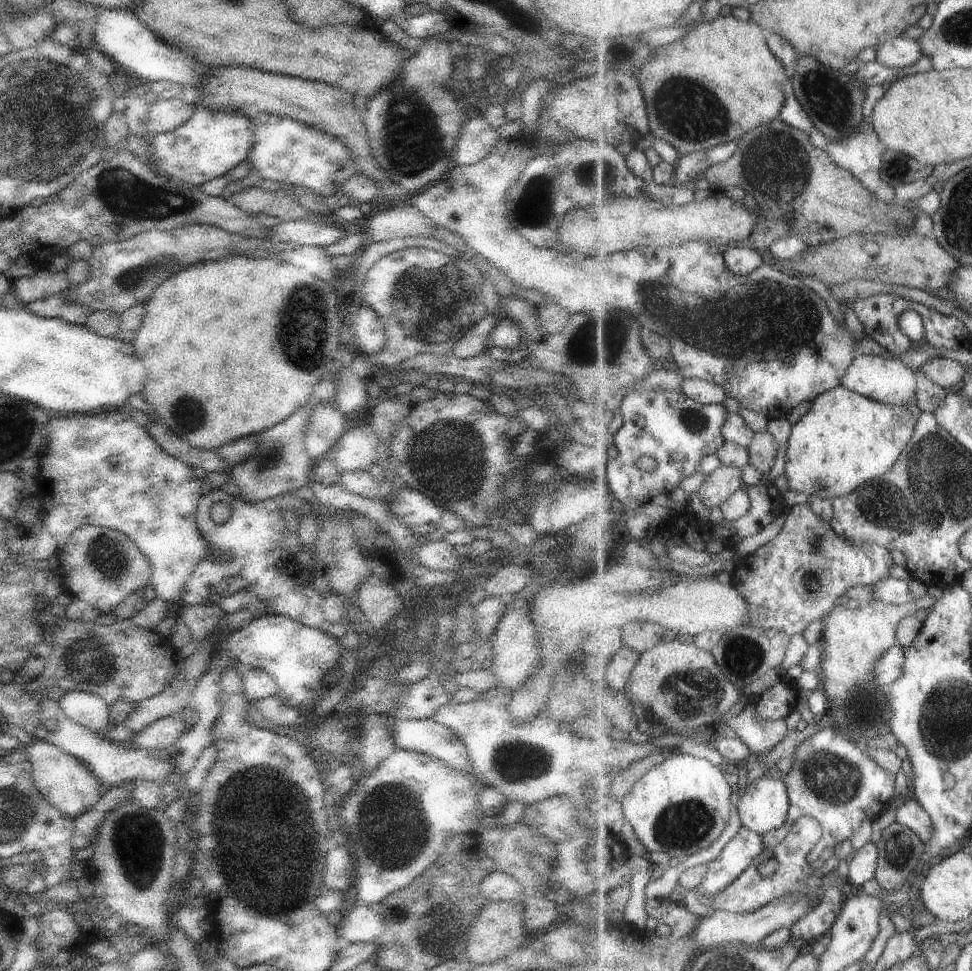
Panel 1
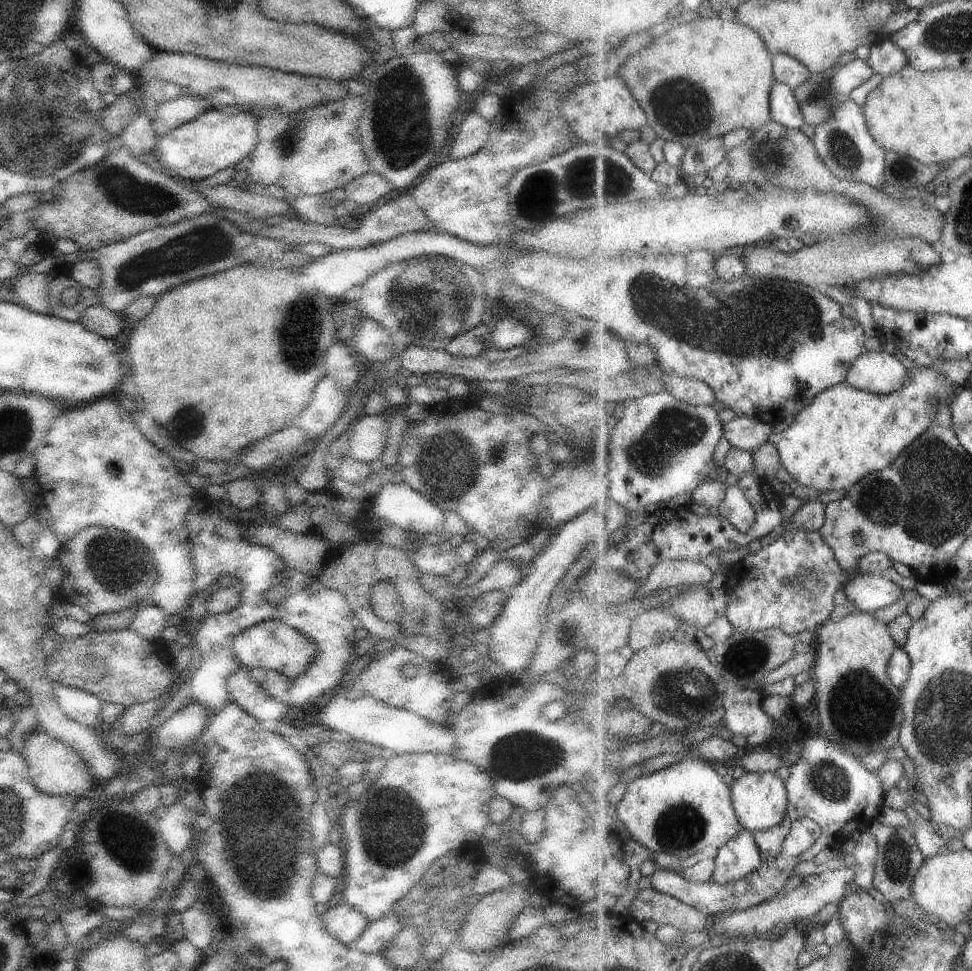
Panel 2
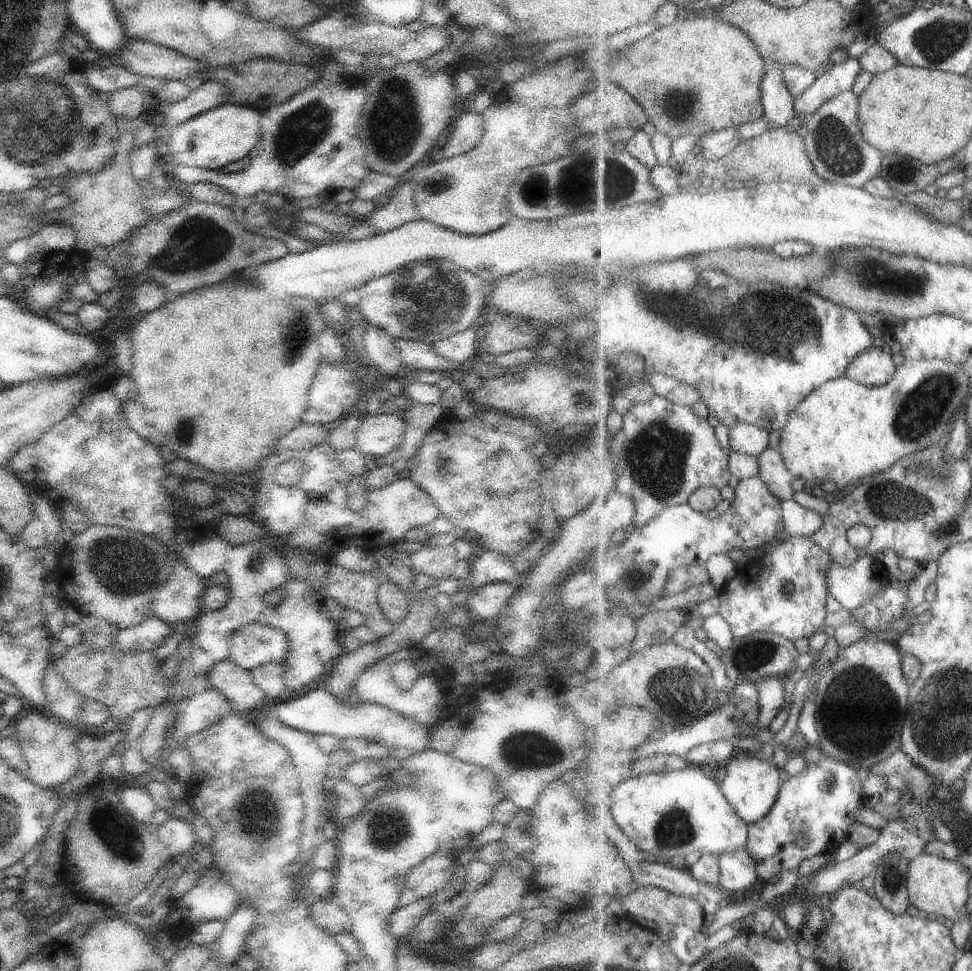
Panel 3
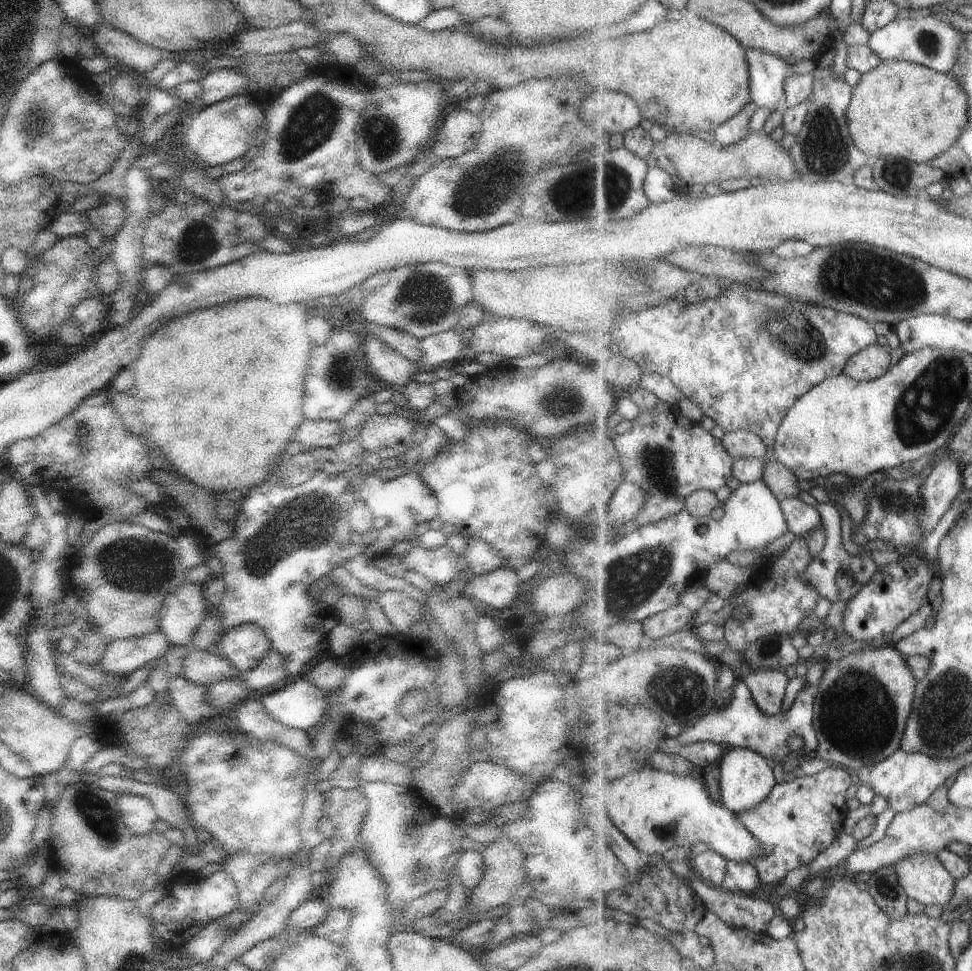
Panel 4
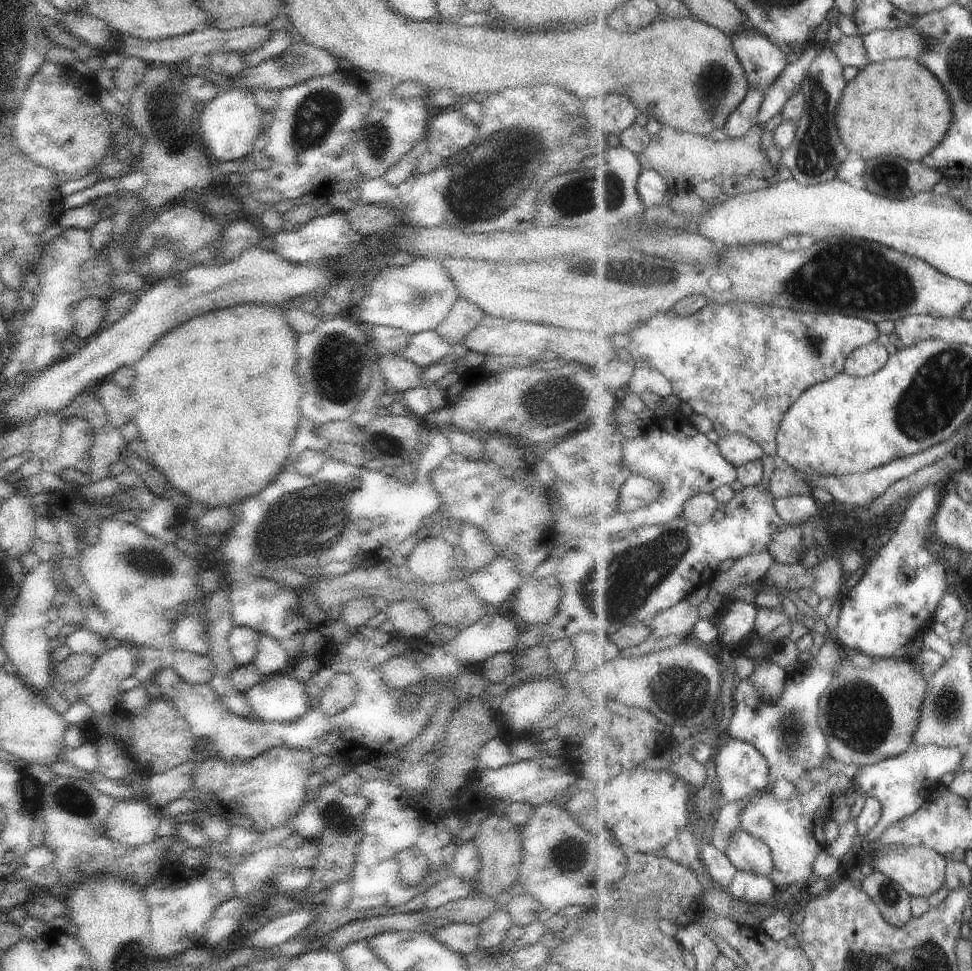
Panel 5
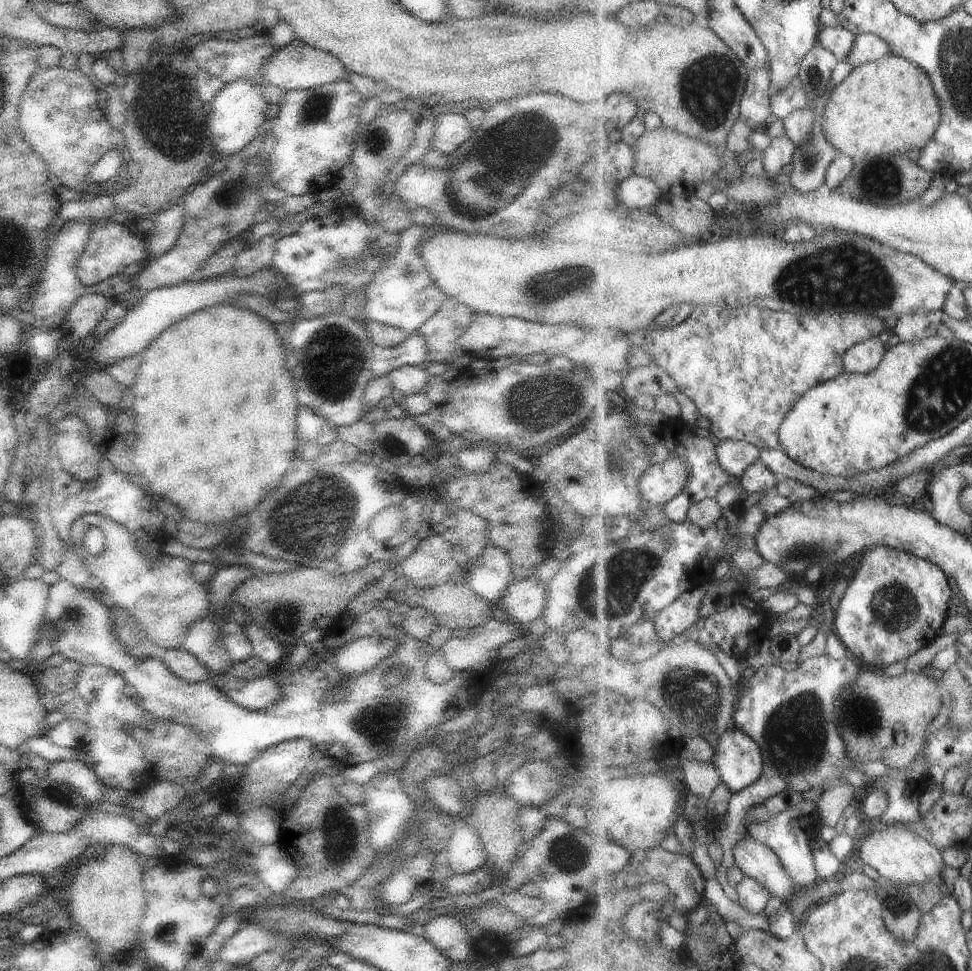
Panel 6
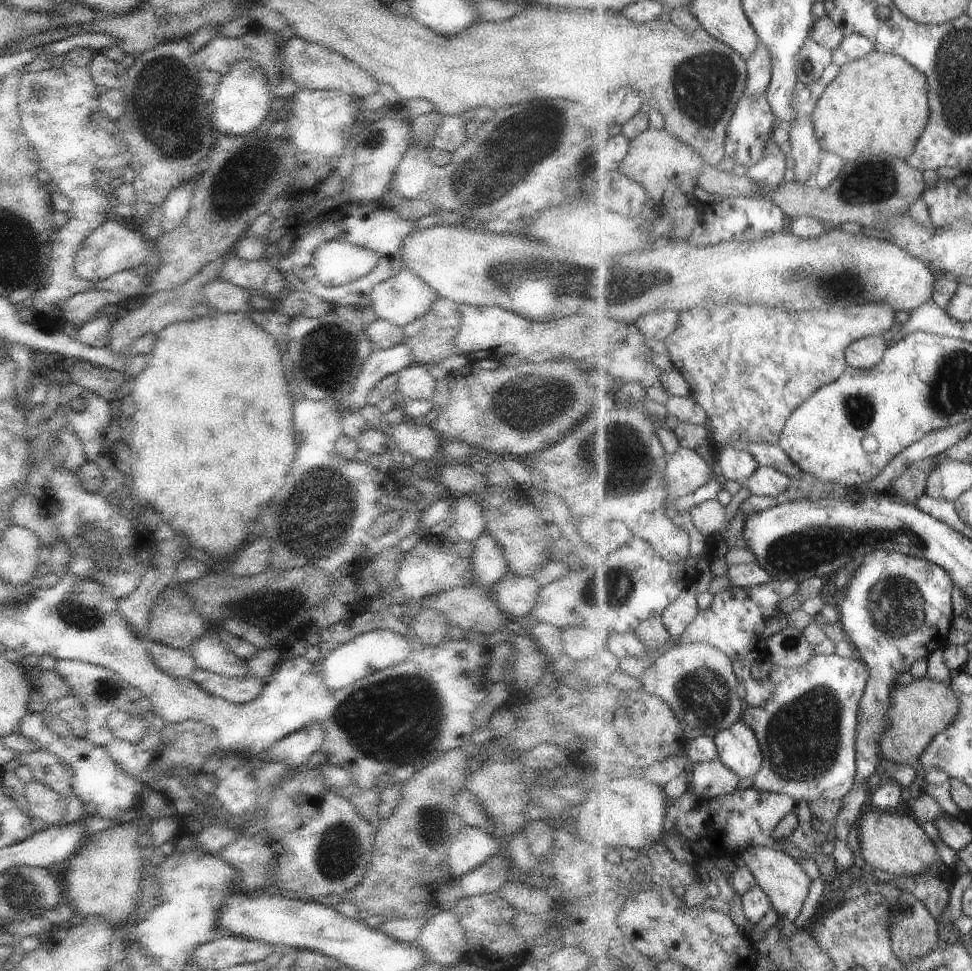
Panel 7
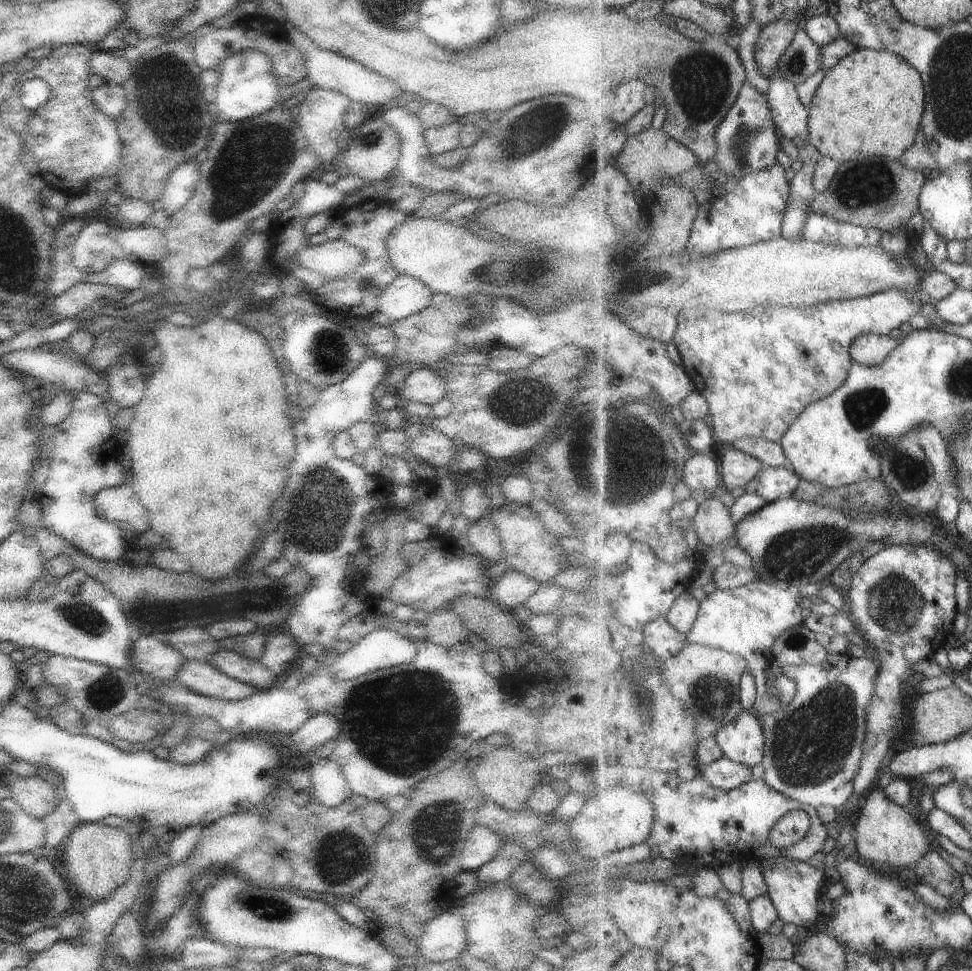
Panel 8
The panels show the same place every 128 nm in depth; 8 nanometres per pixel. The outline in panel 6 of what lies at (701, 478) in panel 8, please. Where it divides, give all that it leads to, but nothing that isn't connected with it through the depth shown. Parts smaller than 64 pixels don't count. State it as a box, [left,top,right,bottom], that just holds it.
[640,459,690,505]

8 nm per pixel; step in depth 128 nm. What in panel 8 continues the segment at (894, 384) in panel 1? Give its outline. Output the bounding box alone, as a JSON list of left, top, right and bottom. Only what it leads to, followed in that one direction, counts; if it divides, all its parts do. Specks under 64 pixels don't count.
[850,335,900,366]

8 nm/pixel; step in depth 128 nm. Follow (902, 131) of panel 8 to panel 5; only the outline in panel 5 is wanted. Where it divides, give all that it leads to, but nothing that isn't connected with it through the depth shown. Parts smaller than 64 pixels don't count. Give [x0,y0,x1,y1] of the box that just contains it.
[836,57,952,161]

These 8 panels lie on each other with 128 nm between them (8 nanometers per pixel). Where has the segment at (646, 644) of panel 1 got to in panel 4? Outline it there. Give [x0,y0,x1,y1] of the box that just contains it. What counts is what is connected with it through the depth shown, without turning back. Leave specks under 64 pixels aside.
[642,603,698,639]

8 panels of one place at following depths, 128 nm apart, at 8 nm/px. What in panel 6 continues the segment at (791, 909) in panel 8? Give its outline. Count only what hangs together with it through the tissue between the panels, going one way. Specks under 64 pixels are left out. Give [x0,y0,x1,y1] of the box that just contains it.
[733,837,805,909]

